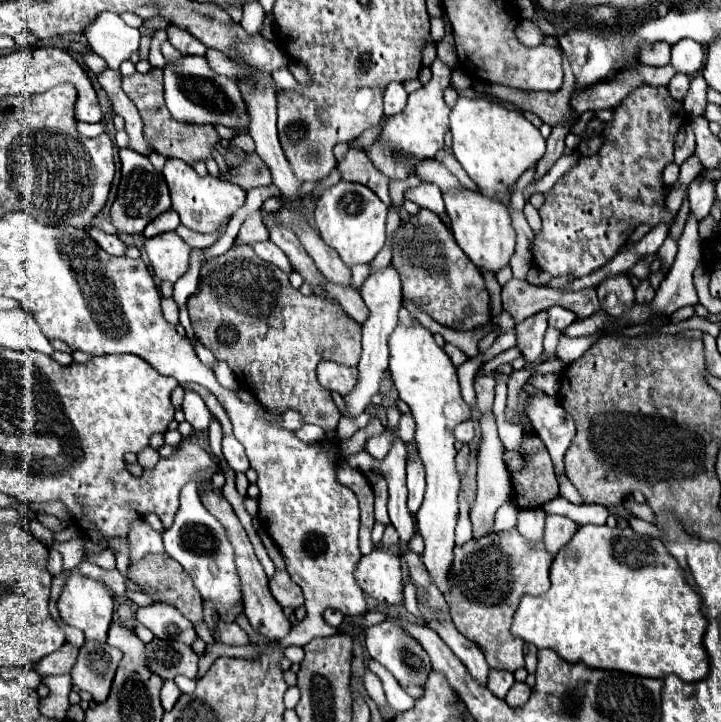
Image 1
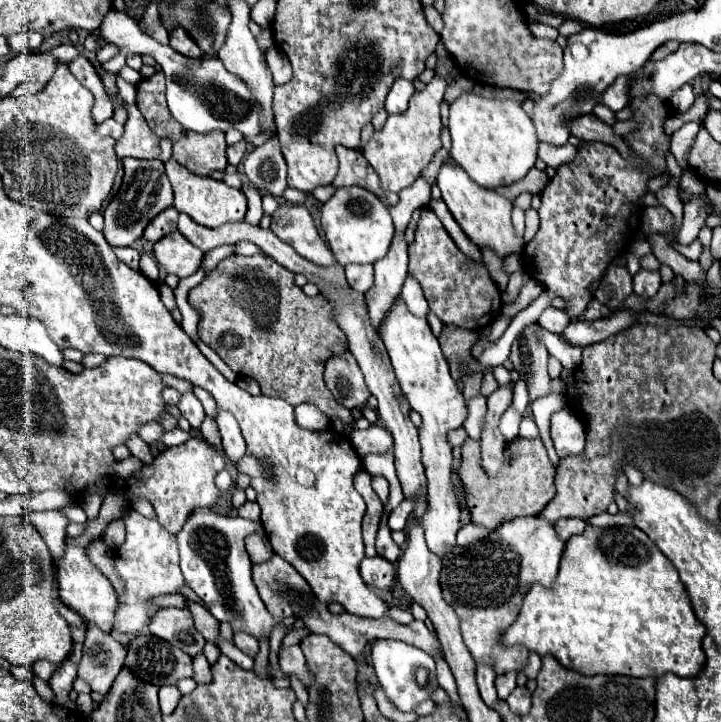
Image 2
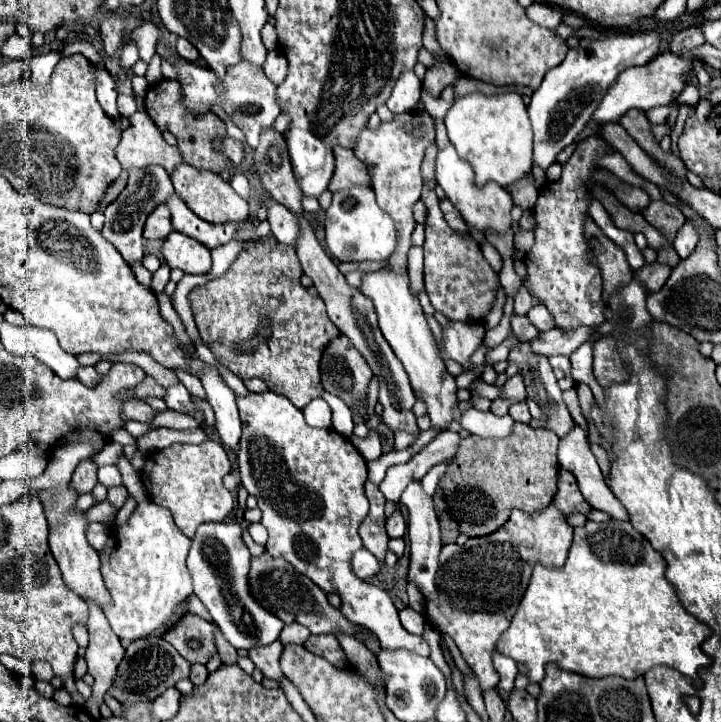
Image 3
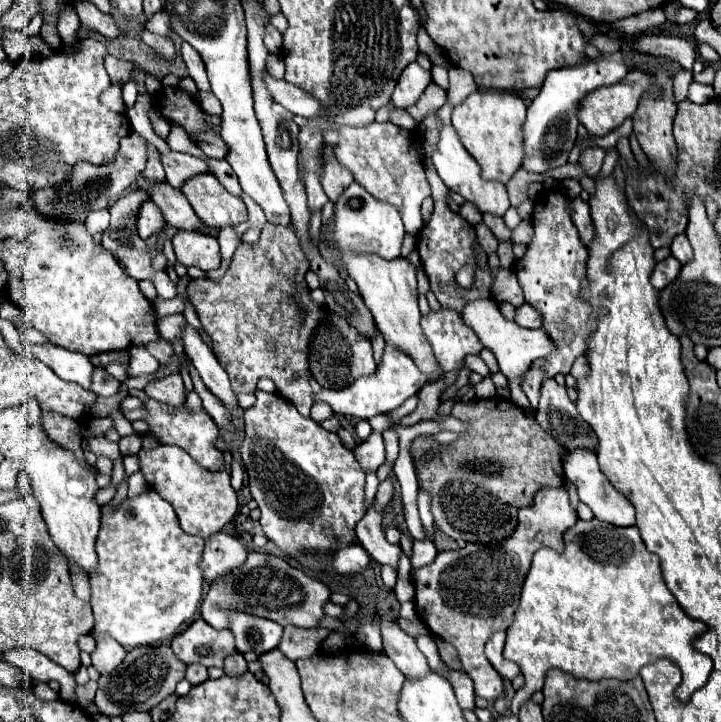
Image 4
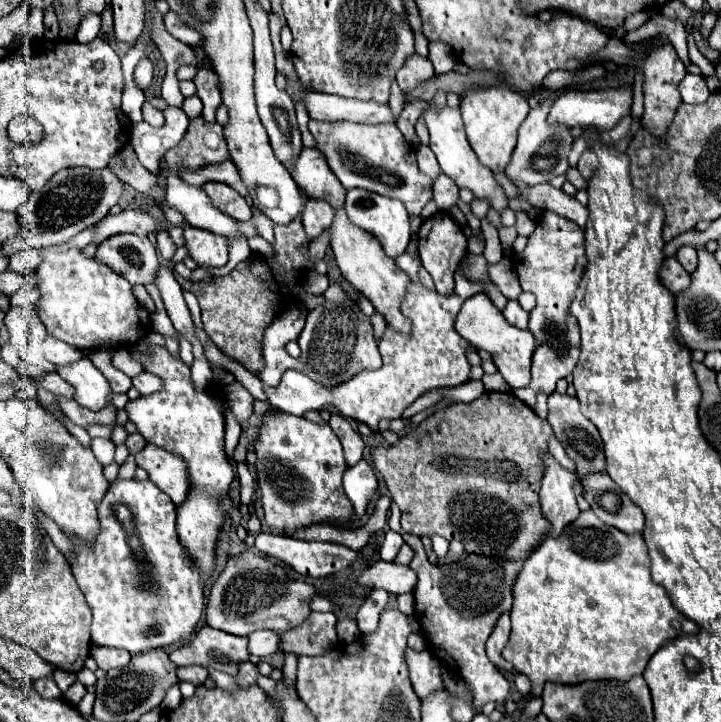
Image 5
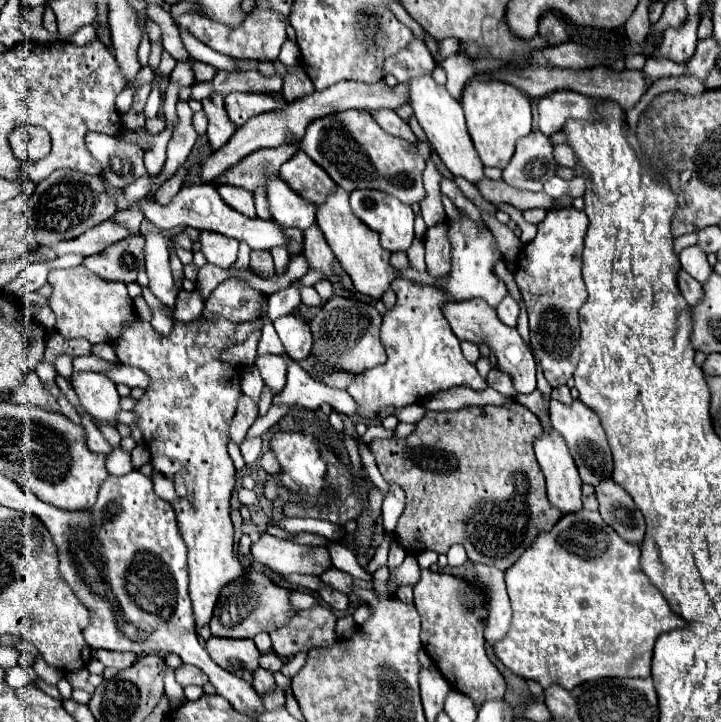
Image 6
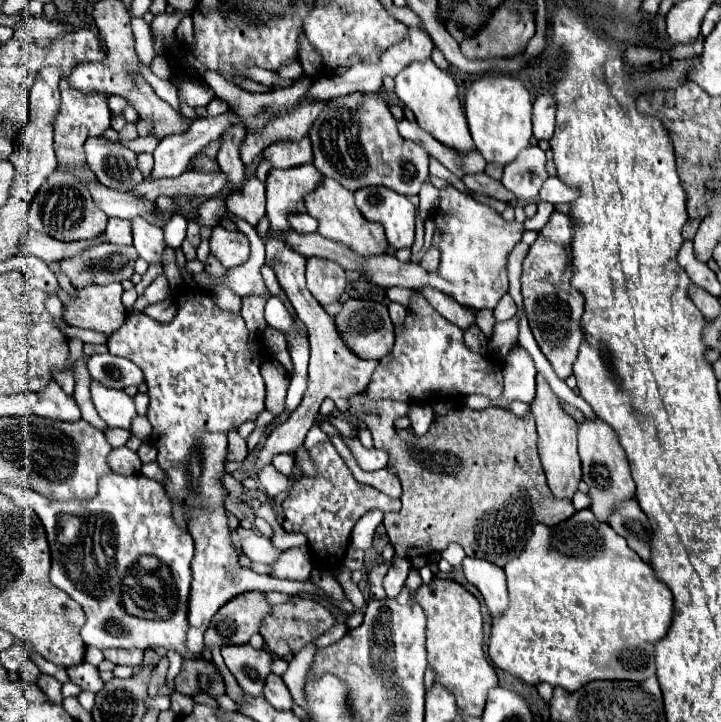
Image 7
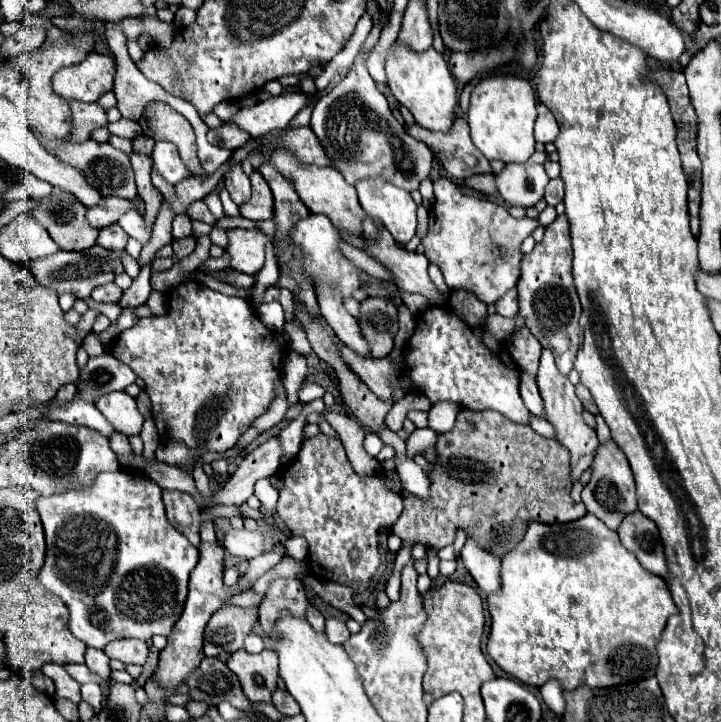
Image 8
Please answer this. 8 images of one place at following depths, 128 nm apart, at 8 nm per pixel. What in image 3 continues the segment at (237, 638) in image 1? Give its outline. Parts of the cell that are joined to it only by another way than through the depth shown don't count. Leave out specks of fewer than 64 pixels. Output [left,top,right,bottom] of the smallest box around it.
[250,640,284,684]

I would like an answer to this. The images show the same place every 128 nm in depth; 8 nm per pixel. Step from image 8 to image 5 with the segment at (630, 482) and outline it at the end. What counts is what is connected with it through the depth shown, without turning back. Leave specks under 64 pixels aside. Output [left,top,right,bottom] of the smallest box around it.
[548,392,606,480]

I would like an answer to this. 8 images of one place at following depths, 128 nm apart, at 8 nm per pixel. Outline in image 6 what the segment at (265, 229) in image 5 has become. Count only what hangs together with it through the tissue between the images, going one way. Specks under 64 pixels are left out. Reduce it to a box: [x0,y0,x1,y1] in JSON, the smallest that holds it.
[270,247,290,275]

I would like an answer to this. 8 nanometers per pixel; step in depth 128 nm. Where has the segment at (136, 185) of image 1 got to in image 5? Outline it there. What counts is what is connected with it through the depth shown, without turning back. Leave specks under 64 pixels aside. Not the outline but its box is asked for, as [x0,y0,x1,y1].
[94,106,190,284]

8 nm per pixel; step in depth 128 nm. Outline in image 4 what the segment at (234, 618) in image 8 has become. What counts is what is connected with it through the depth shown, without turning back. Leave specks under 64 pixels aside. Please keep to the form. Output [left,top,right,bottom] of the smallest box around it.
[200,552,330,630]

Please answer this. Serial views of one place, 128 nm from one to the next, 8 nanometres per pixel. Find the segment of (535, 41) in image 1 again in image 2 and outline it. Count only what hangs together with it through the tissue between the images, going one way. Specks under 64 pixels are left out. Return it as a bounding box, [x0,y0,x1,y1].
[530,22,558,40]

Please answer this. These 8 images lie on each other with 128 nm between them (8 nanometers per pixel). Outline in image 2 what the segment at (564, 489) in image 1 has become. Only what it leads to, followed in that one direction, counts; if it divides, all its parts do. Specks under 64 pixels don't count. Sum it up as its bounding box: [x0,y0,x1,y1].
[531,393,566,467]

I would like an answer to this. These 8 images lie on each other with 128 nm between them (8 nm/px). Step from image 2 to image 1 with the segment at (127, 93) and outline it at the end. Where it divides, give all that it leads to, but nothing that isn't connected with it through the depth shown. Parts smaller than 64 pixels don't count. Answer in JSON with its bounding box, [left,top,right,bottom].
[84,12,246,128]

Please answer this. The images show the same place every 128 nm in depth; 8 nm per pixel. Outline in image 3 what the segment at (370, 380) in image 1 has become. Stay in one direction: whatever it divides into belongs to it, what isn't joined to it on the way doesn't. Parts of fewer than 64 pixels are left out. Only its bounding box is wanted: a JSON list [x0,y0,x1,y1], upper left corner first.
[352,112,436,272]

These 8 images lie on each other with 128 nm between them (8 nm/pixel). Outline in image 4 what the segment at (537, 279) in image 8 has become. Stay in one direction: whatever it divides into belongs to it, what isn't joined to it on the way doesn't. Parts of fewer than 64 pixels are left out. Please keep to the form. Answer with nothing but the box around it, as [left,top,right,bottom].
[514,190,594,412]

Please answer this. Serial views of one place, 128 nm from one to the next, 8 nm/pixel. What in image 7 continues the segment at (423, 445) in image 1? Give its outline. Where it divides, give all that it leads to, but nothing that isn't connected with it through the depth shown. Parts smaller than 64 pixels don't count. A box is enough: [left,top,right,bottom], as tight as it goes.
[304,178,388,256]

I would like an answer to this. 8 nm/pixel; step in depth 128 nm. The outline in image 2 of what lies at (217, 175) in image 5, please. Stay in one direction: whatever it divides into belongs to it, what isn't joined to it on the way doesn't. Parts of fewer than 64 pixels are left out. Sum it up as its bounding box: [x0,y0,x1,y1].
[116,106,160,160]

